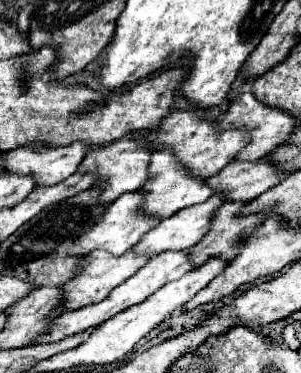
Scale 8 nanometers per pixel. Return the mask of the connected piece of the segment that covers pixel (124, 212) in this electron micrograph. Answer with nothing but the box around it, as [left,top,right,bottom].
[70,190,160,256]

